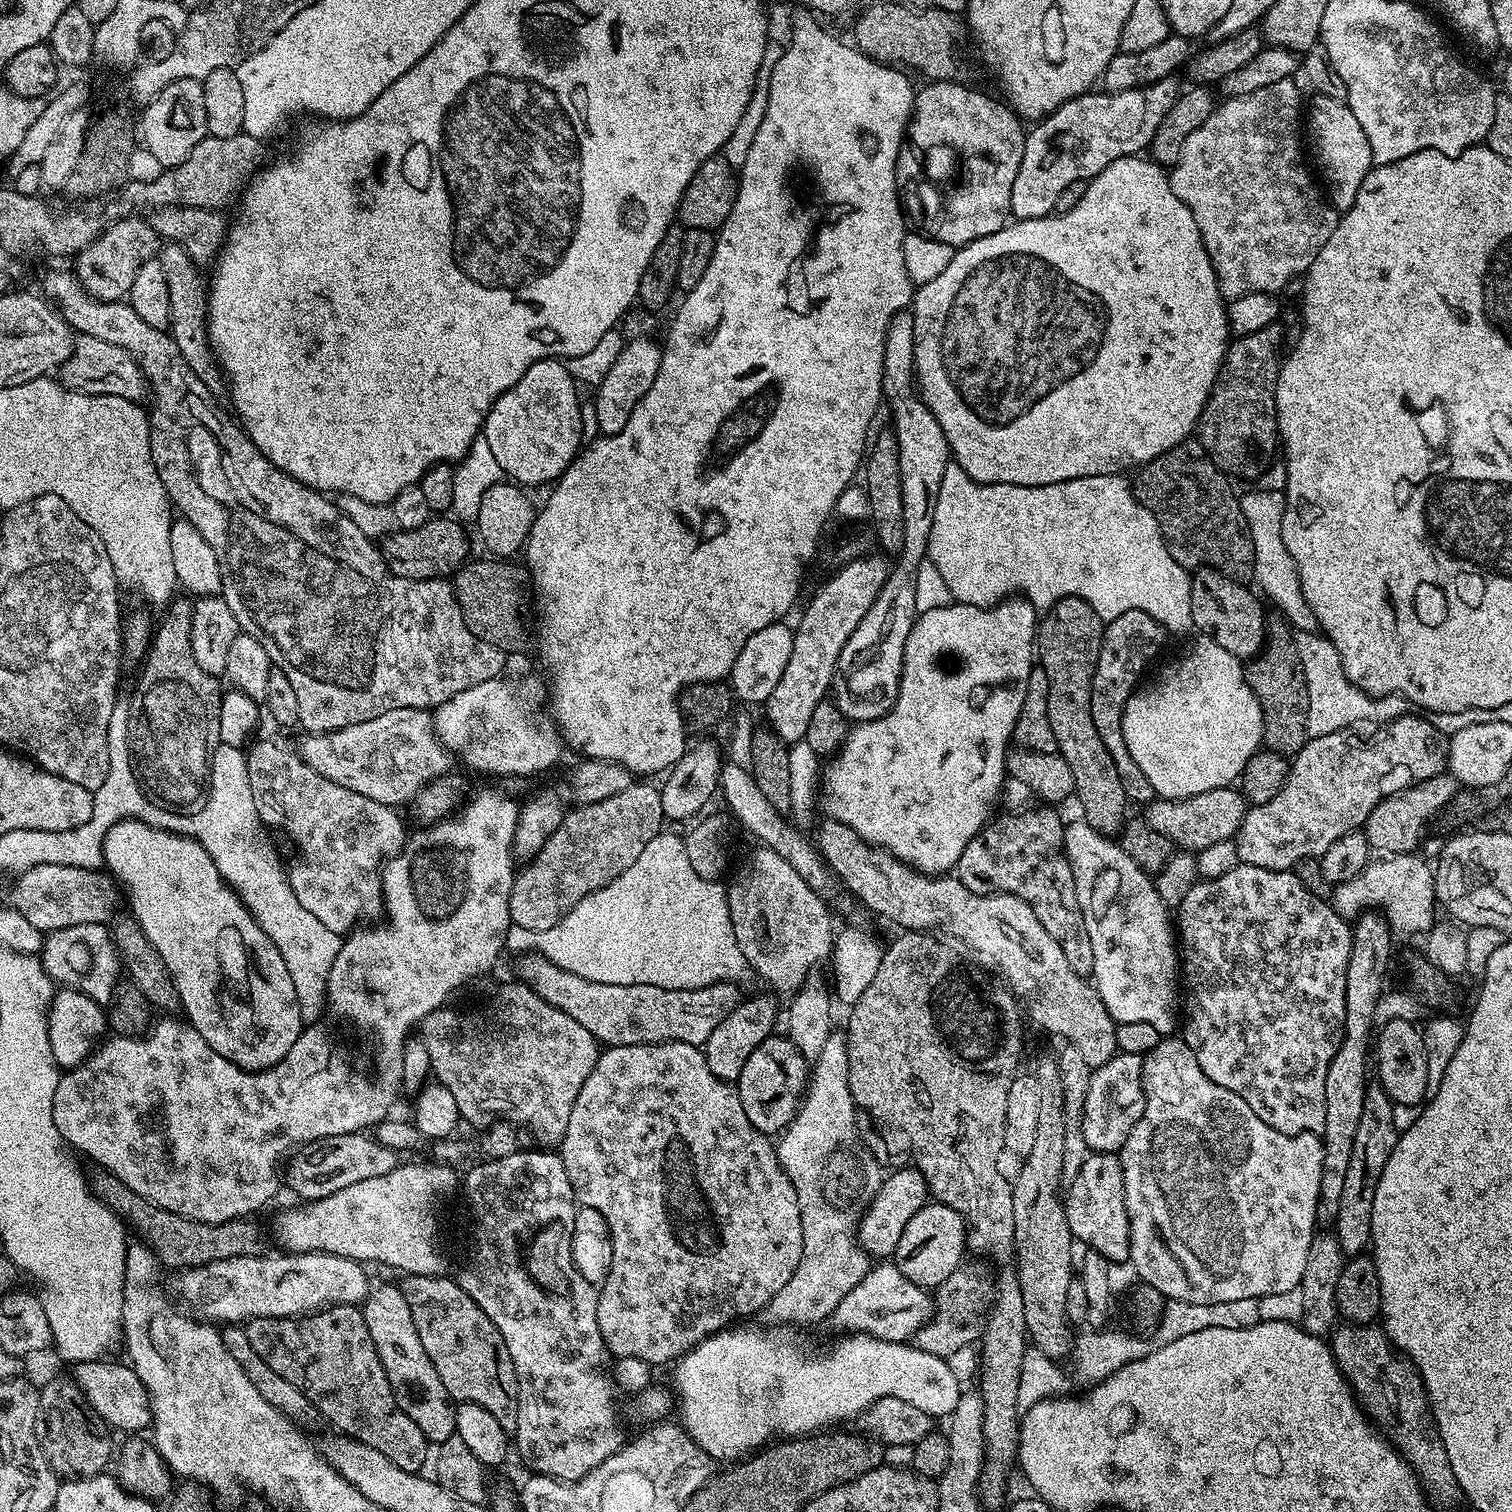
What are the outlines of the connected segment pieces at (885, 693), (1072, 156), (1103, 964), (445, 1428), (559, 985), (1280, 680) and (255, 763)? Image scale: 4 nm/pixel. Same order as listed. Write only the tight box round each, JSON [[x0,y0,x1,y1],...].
[[832,554,921,724],[1010,79,1181,220],[1062,818,1180,1036],[362,1283,456,1442],[519,954,742,1046],[1244,618,1310,758],[246,740,406,925]]

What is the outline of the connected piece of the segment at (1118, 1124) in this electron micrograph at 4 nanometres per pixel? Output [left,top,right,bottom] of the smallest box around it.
[1080,1051,1144,1153]

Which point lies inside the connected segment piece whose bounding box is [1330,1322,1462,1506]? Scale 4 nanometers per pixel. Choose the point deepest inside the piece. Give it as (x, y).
(1388, 1387)

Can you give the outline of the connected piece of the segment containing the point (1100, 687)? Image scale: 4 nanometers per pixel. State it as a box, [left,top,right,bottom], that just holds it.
[1090,610,1166,806]

